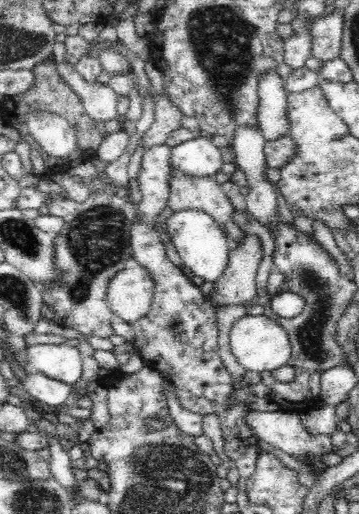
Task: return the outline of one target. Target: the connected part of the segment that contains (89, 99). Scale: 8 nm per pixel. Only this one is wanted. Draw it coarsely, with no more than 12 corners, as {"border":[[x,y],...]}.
{"border":[[63,59],[57,72],[81,98],[91,118],[119,117],[119,96],[109,84],[90,82]]}

